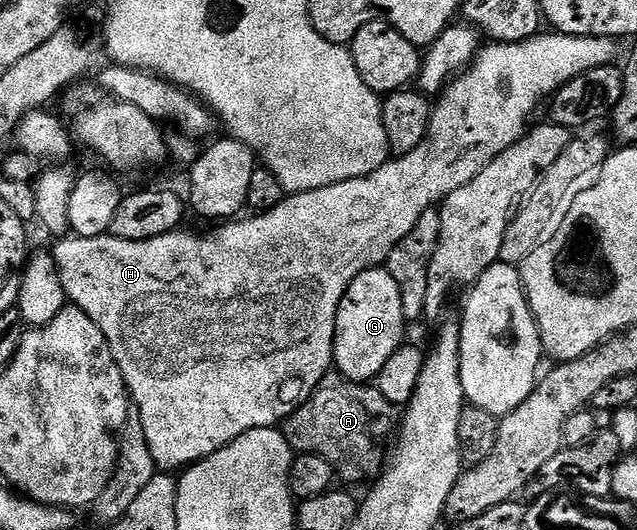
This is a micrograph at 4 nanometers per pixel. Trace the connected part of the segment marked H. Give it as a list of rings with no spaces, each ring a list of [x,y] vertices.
[[[542,31],[538,36],[526,41],[511,41],[509,43],[486,43],[479,48],[470,68],[458,74],[445,89],[442,90],[433,106],[430,115],[430,126],[426,137],[418,147],[407,153],[395,156],[386,161],[379,169],[363,177],[348,179],[344,183],[332,183],[328,187],[320,187],[303,193],[292,193],[286,196],[279,205],[272,207],[267,213],[254,213],[250,217],[230,219],[214,227],[211,233],[186,233],[175,231],[168,235],[160,235],[156,239],[129,241],[113,235],[98,238],[82,238],[71,236],[71,241],[62,241],[52,249],[54,259],[58,264],[60,279],[64,283],[67,298],[73,304],[79,305],[87,315],[104,331],[104,339],[108,339],[108,347],[112,347],[112,355],[122,372],[133,408],[140,415],[140,423],[144,423],[144,435],[148,435],[148,447],[152,451],[155,466],[162,471],[185,470],[203,461],[208,455],[220,451],[228,443],[240,439],[253,429],[272,429],[281,426],[286,418],[291,417],[303,403],[314,394],[314,389],[331,372],[334,365],[334,332],[336,331],[336,311],[340,307],[340,299],[348,291],[352,279],[369,269],[385,266],[390,258],[390,252],[416,227],[420,215],[424,211],[441,206],[452,191],[464,187],[496,155],[500,155],[512,143],[516,143],[527,132],[531,124],[530,116],[538,109],[538,104],[553,97],[565,81],[586,73],[598,65],[609,65],[615,60],[619,42],[613,37],[573,37],[557,31]]]

